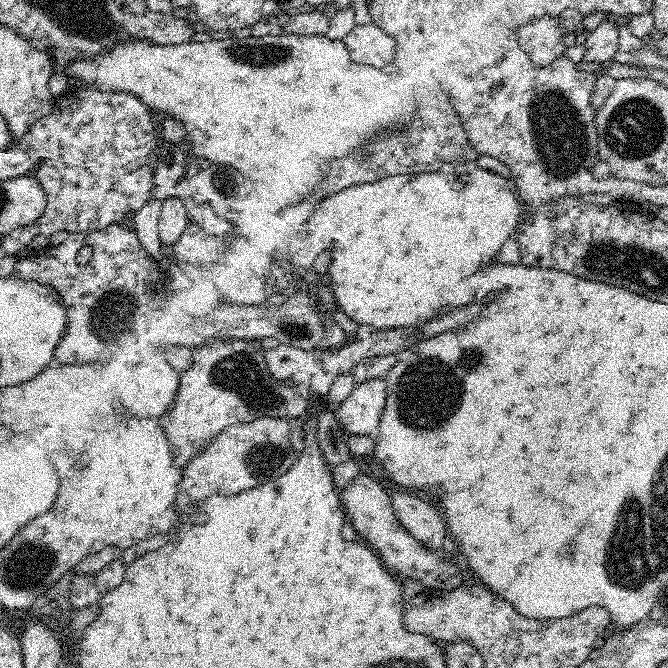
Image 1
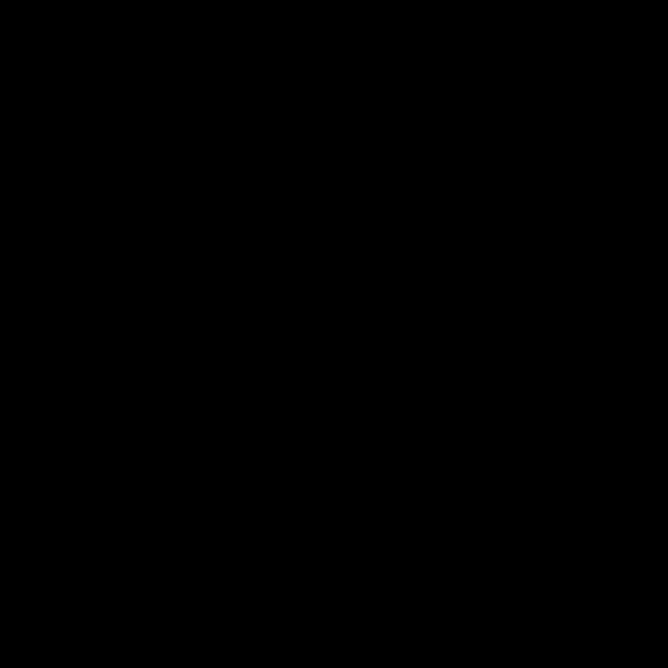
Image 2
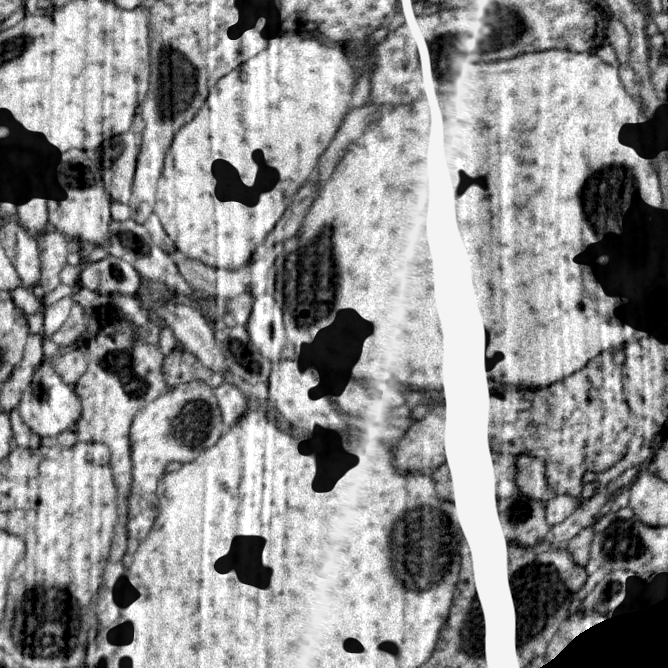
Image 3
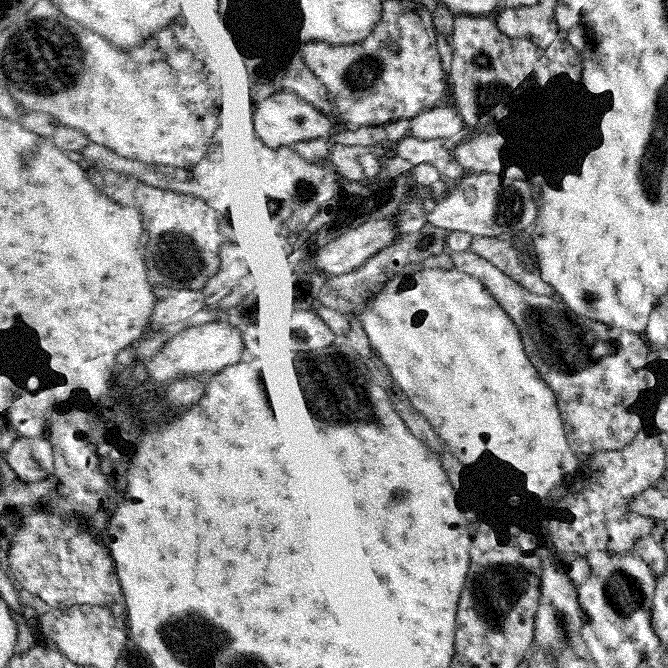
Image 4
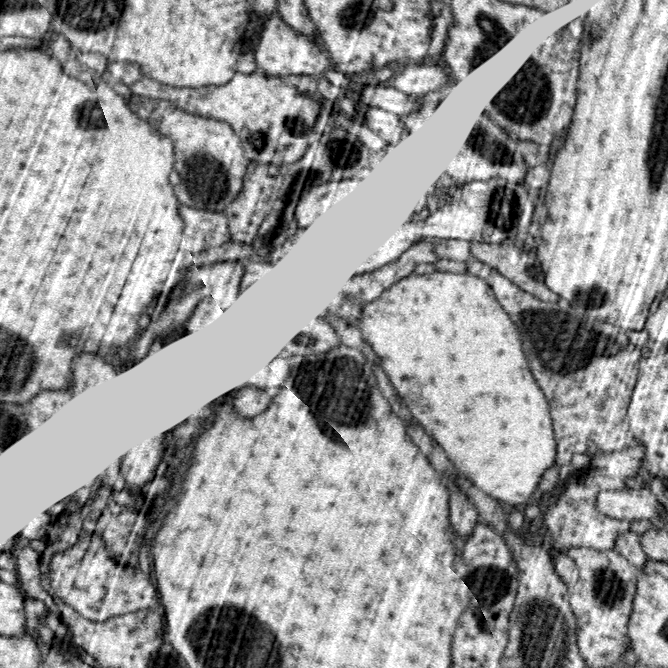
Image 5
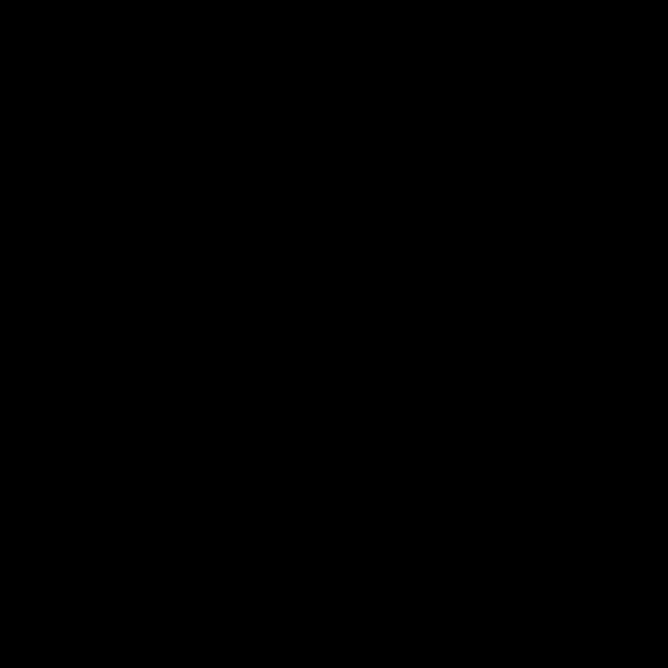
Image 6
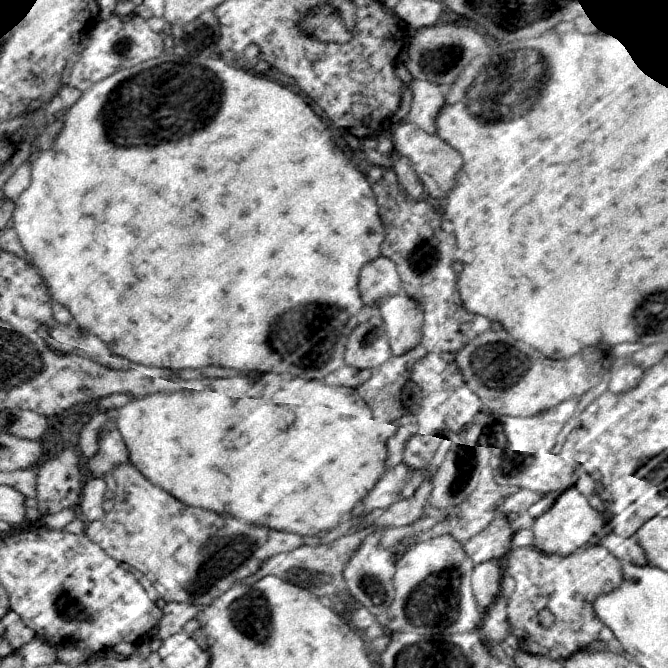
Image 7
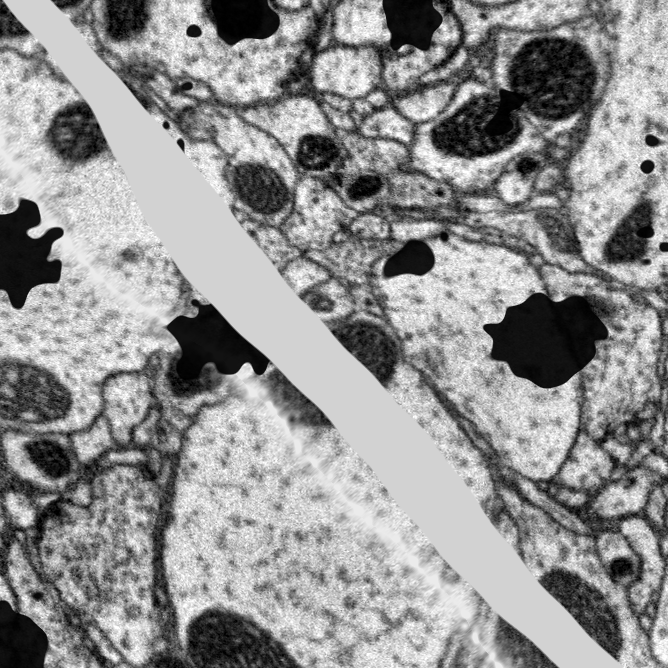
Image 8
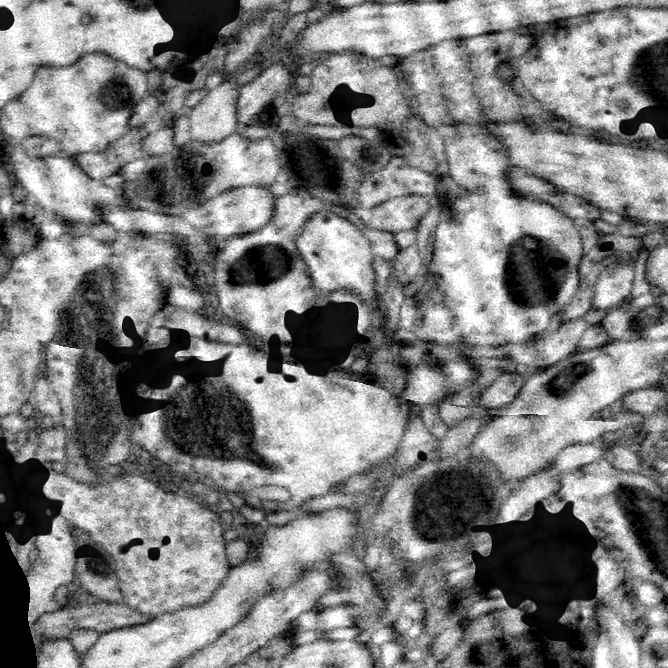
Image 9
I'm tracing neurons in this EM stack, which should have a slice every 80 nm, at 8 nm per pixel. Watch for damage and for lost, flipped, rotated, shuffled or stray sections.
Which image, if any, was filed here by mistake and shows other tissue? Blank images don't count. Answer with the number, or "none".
9

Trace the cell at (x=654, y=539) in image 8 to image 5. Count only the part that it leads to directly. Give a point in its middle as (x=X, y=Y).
(x=602, y=599)

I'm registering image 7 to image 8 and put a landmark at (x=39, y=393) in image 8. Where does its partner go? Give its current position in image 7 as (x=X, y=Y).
(x=506, y=98)

